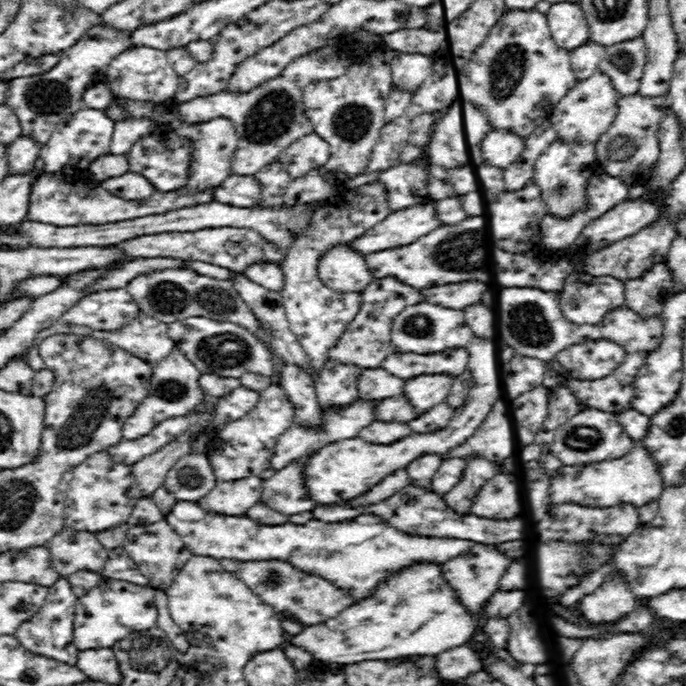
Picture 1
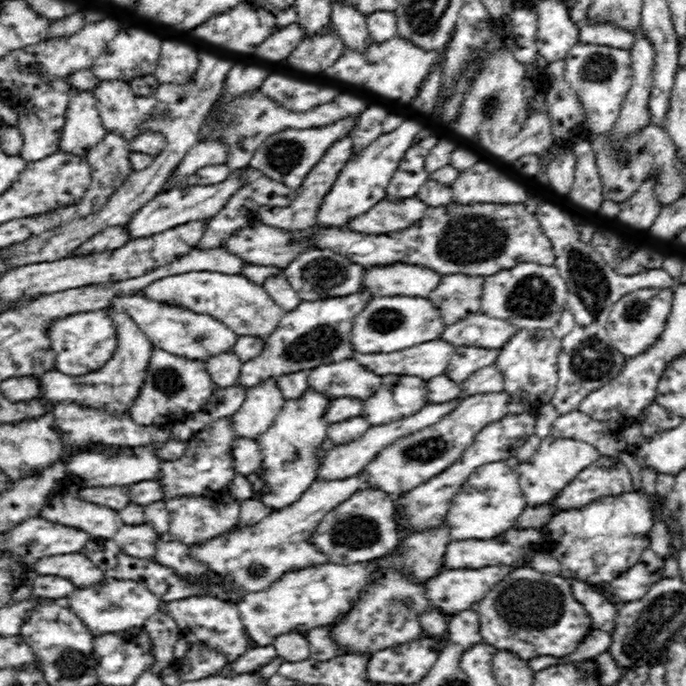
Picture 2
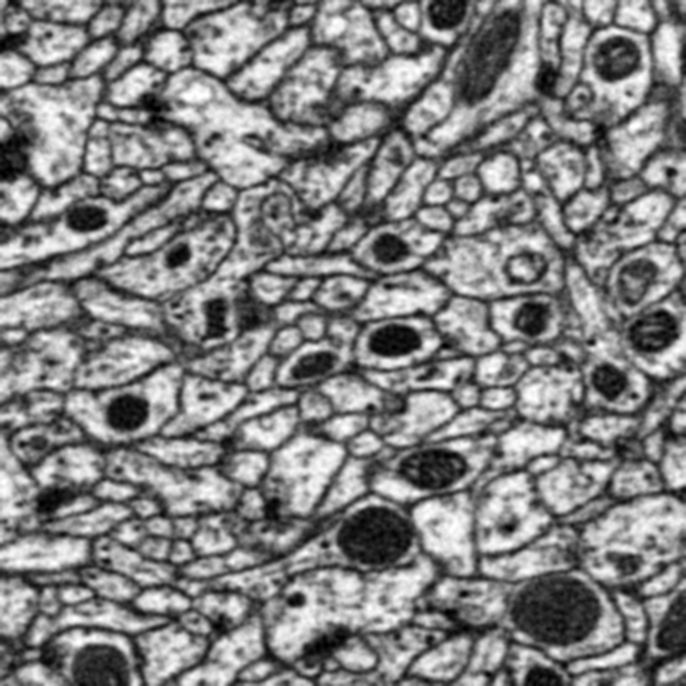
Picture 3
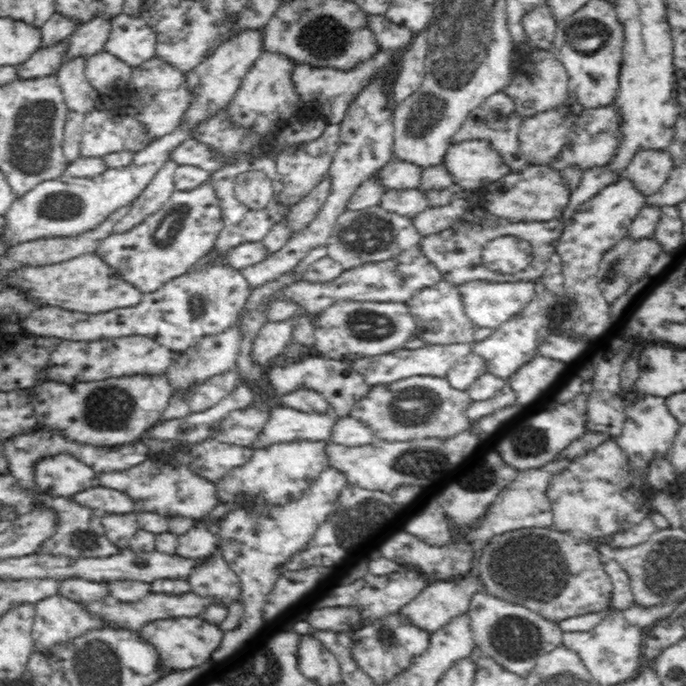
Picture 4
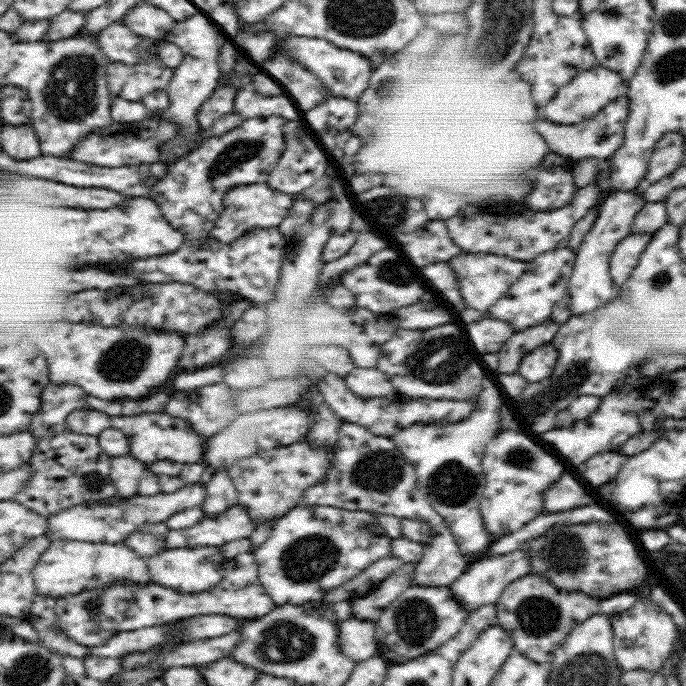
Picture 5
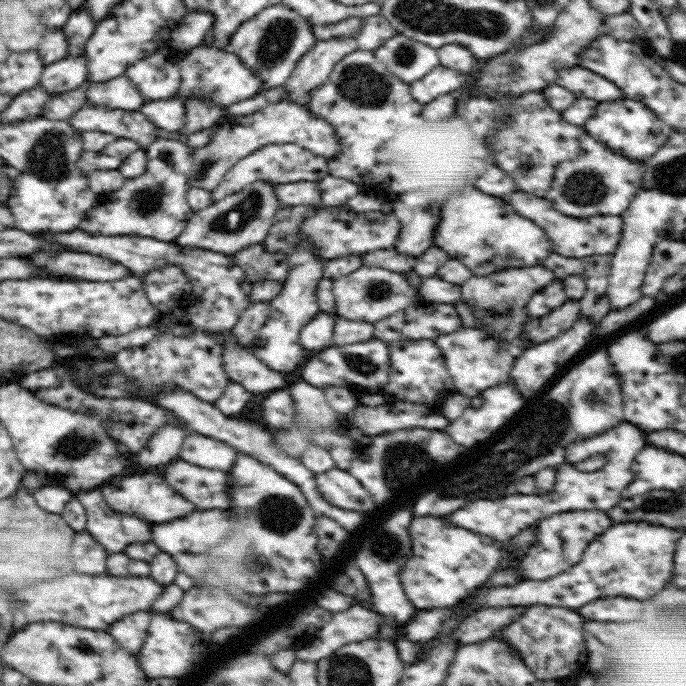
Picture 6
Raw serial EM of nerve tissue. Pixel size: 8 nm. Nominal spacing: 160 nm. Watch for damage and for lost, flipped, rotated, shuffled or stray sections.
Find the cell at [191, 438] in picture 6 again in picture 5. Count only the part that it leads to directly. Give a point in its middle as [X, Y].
[250, 372]

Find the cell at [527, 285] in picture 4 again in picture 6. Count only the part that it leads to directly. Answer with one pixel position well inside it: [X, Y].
[473, 361]

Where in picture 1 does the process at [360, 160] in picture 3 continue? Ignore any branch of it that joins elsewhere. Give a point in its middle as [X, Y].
[311, 152]

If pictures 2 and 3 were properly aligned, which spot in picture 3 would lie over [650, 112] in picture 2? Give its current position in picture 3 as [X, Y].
[678, 99]

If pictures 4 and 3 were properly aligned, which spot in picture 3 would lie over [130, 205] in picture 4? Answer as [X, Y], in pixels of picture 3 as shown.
[151, 218]

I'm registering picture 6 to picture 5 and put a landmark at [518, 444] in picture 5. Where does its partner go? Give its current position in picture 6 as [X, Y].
[455, 517]

